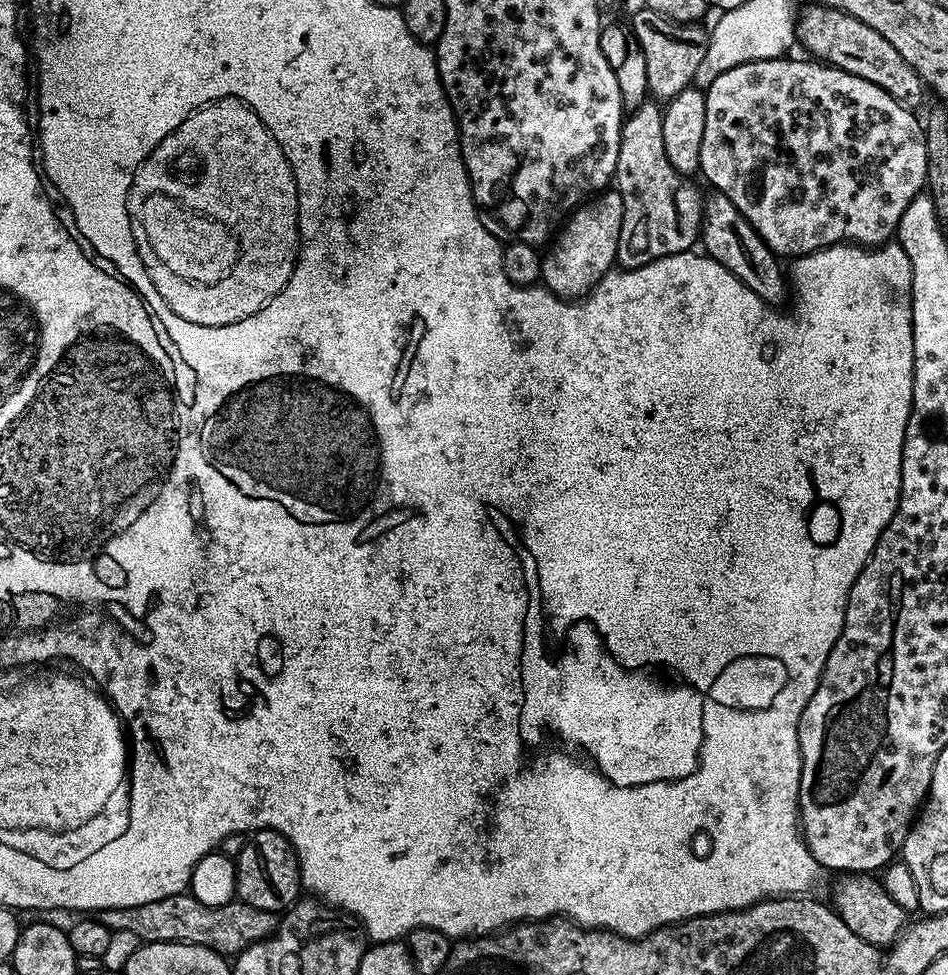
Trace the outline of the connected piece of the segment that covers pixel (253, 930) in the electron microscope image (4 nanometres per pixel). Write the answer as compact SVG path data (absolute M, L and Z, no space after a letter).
M190 894L162 898L158 902L146 902L142 906L105 908L98 918L112 933L130 930L130 934L138 934L141 942L201 944L217 954L239 954L250 945L273 935L279 924L277 913L254 908L246 902L235 900L226 906L202 906L202 902L198 902Z

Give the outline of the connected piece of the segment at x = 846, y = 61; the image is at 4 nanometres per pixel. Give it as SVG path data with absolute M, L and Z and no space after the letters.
M812 2L805 12L803 9L799 13L796 36L813 52L813 57L858 78L866 78L866 82L874 82L874 86L882 86L894 102L913 110L919 109L919 104L923 102L926 85L914 66L910 66L910 62L906 62L906 58L902 58L902 54L898 54L898 50L894 50L894 46L890 46L878 30L870 30L870 26L858 18L837 8L824 8L819 2Z

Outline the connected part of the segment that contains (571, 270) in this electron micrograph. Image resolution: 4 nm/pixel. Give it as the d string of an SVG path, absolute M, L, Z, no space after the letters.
M605 190L575 209L565 219L562 231L555 237L556 245L543 253L540 275L543 287L561 300L575 302L587 296L588 291L605 274L613 271L618 254L618 238L622 234L623 213L622 198L615 190Z

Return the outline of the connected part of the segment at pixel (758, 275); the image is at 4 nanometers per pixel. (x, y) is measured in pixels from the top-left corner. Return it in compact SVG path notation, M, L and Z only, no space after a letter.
M713 191L704 201L704 223L700 225L699 243L704 244L703 251L711 260L726 266L734 278L738 278L762 302L769 306L787 305L790 300L788 296L788 286L784 282L784 276L780 273L781 261L776 253L764 245L764 239L750 226L750 222L726 198L718 191Z

